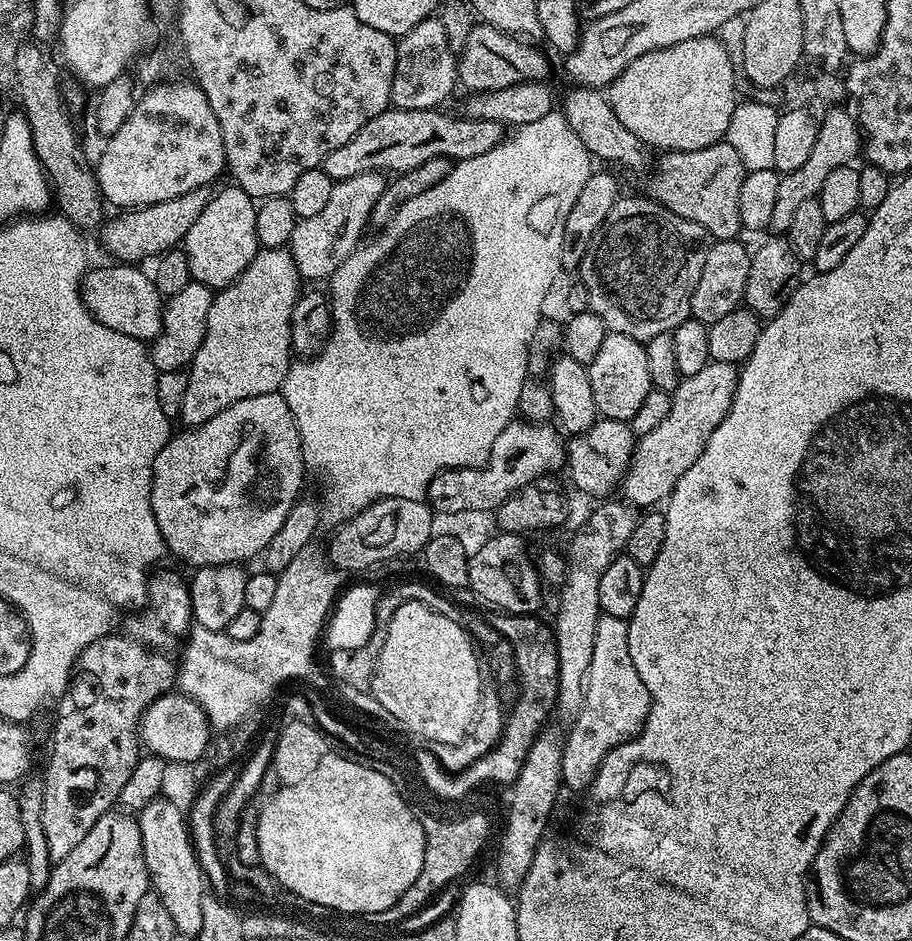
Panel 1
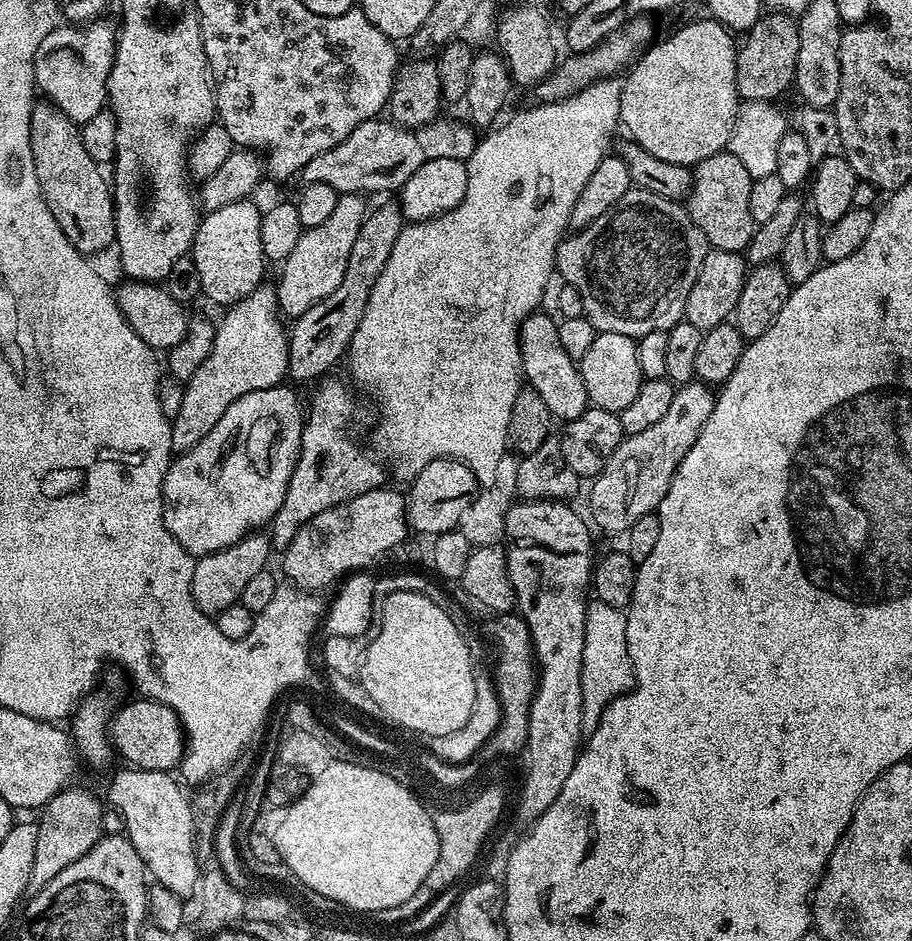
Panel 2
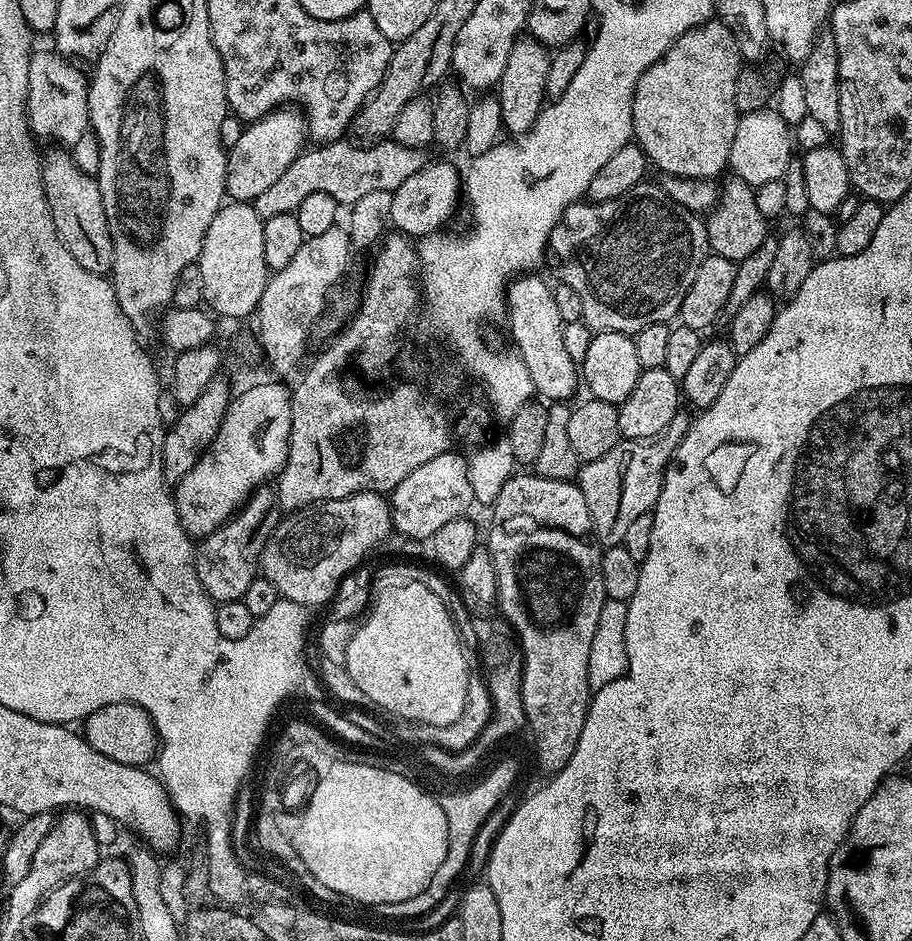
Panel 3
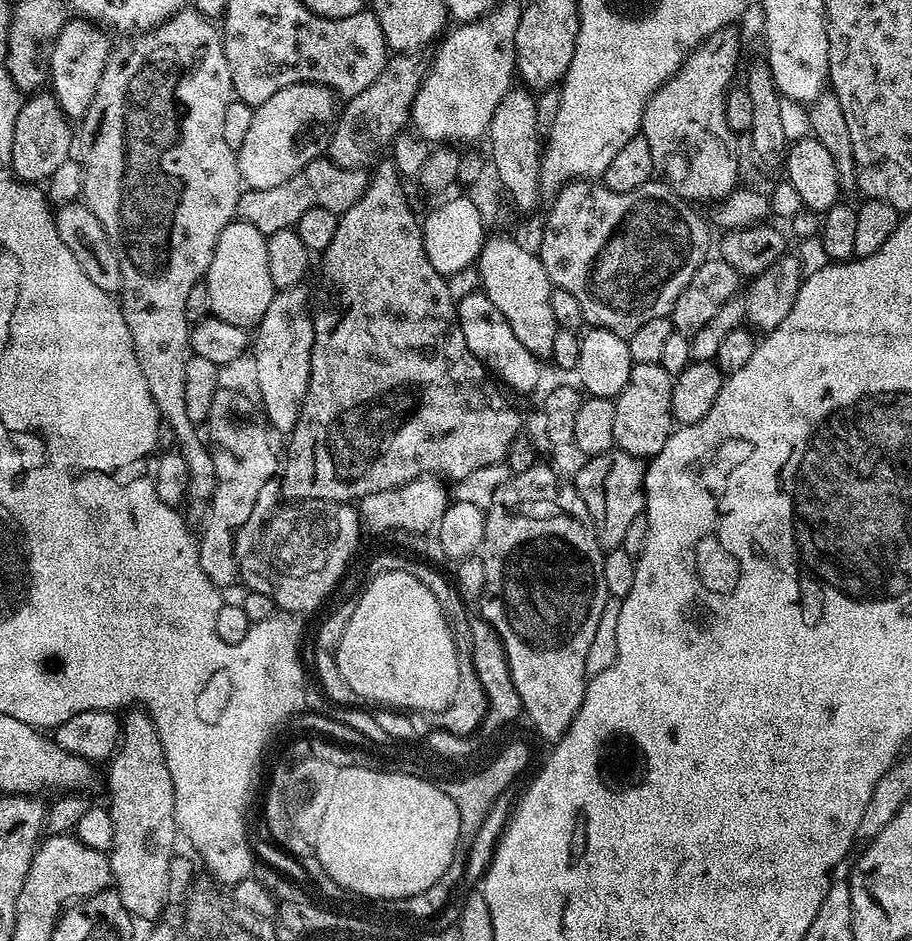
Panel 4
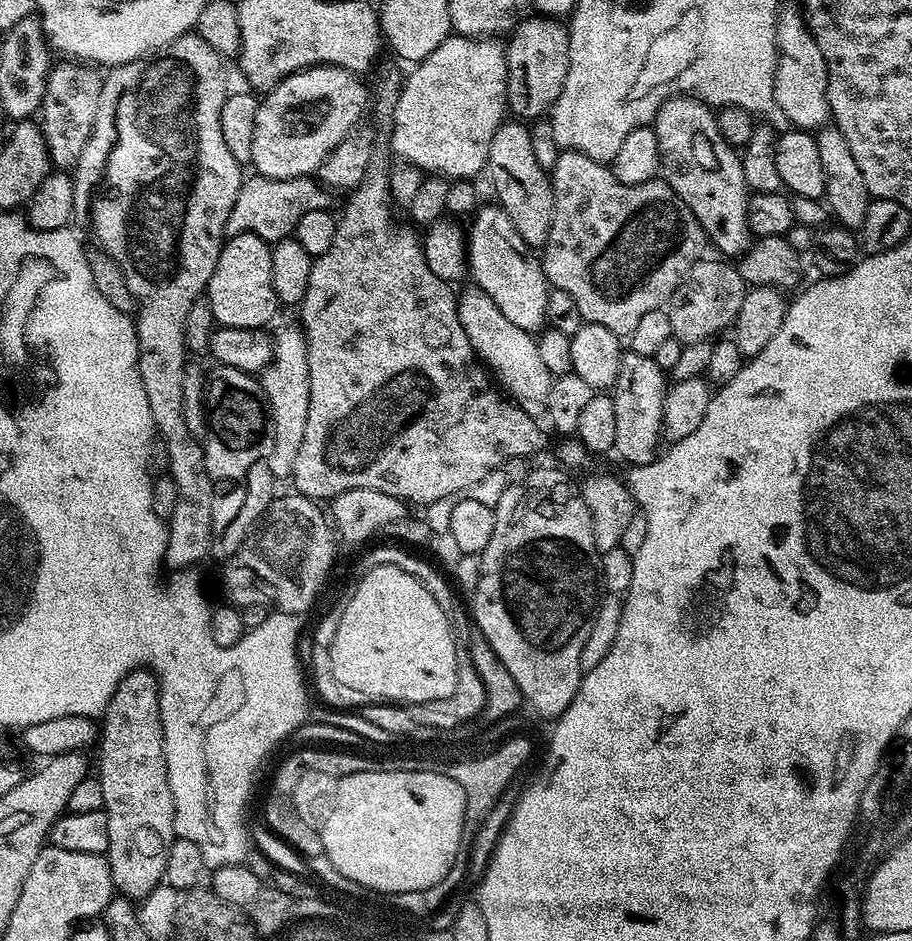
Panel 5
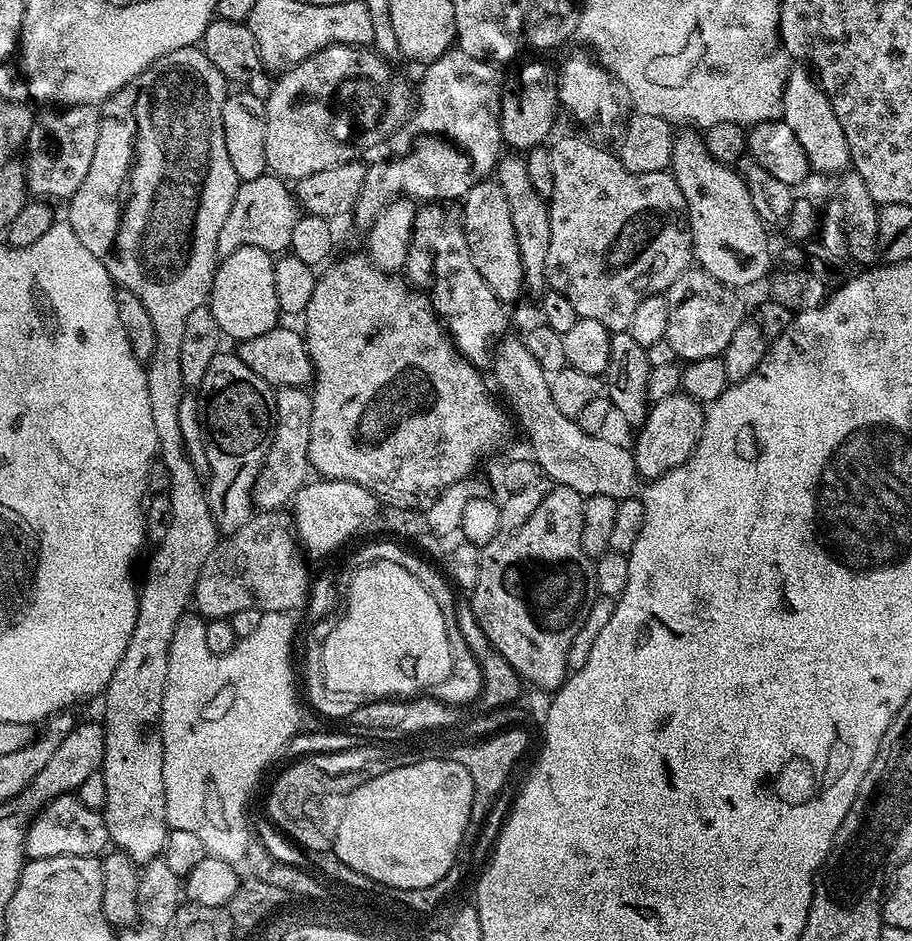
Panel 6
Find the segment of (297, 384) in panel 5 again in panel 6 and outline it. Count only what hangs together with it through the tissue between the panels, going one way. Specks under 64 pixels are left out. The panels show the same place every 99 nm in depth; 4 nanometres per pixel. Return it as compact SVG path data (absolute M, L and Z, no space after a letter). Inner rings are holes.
M281 388L274 396L274 427L264 465L252 488L252 503L257 509L275 512L293 503L294 497L310 480L310 414L312 397L304 388Z

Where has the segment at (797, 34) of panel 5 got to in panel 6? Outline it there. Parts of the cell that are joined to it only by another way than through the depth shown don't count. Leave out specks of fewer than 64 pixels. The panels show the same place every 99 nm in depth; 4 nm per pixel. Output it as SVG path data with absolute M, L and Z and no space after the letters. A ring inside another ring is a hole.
M796 66L789 71L788 81L784 87L784 110L782 118L790 130L794 130L794 138L802 144L802 150L808 156L808 166L813 173L828 172L827 174L839 174L849 167L852 155L846 142L846 134L842 134L842 126L830 106L827 94L820 88L820 81L807 67Z

